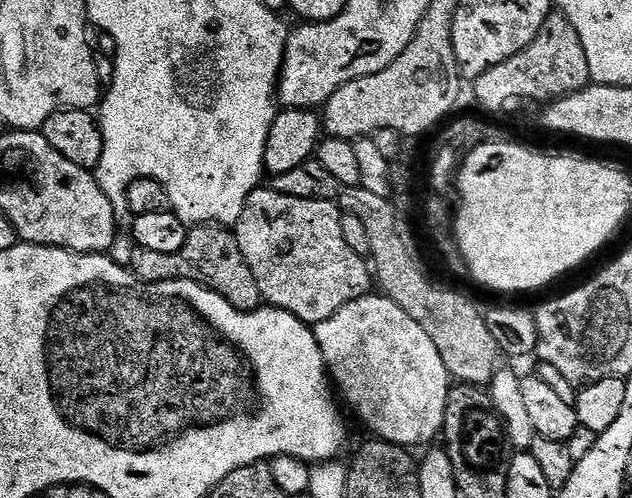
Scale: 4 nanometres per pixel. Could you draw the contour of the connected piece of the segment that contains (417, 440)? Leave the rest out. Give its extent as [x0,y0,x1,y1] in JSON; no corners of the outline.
[312,295,451,447]

